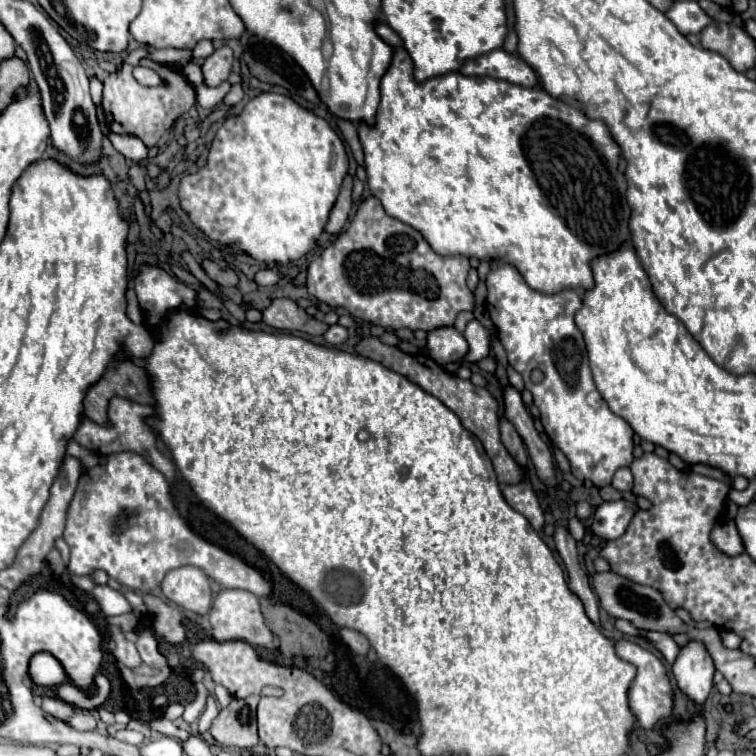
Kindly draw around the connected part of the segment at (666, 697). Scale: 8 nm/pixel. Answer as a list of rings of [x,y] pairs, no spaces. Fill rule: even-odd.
[[[618,640],[616,642],[616,654],[622,660],[632,662],[638,668],[636,682],[632,682],[632,686],[628,690],[630,706],[632,706],[632,712],[636,714],[638,724],[642,728],[654,728],[660,718],[672,716],[672,710],[674,710],[674,690],[672,690],[672,684],[670,684],[670,678],[668,678],[668,670],[660,662],[660,658],[654,656],[648,648],[642,648],[642,646],[626,642],[626,640]]]

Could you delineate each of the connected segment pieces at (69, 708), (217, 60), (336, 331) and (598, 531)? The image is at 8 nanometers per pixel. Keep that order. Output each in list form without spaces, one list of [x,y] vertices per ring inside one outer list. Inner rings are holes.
[[[48,696],[48,698],[44,698],[42,708],[44,708],[48,714],[52,714],[52,716],[64,720],[64,722],[66,722],[68,718],[72,718],[72,716],[78,712],[78,708],[74,708],[72,704],[68,704],[68,702],[64,702],[64,700],[56,698],[56,696]]]
[[[222,46],[214,50],[214,54],[208,56],[206,62],[202,64],[204,84],[212,88],[220,86],[224,80],[228,80],[230,70],[232,70],[232,50],[228,46]]]
[[[340,324],[330,326],[328,332],[324,334],[324,340],[326,340],[328,344],[332,344],[332,346],[340,346],[340,344],[344,344],[346,338],[348,338],[348,332],[346,332],[346,328],[340,326]]]
[[[626,500],[602,502],[594,512],[592,532],[604,542],[616,540],[624,534],[634,512],[636,512],[636,504],[626,502]]]

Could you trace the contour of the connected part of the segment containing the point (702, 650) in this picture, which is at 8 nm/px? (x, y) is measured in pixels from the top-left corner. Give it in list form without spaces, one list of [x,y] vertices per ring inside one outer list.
[[[690,640],[680,648],[680,654],[672,666],[678,686],[696,702],[704,702],[712,690],[714,662],[704,642]]]

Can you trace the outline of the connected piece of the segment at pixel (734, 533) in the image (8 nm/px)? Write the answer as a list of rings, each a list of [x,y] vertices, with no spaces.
[[[720,522],[720,526],[716,526],[716,530],[712,530],[712,542],[716,542],[716,546],[720,546],[720,550],[724,550],[724,554],[732,554],[738,556],[744,552],[744,544],[742,538],[734,526],[734,522]]]

